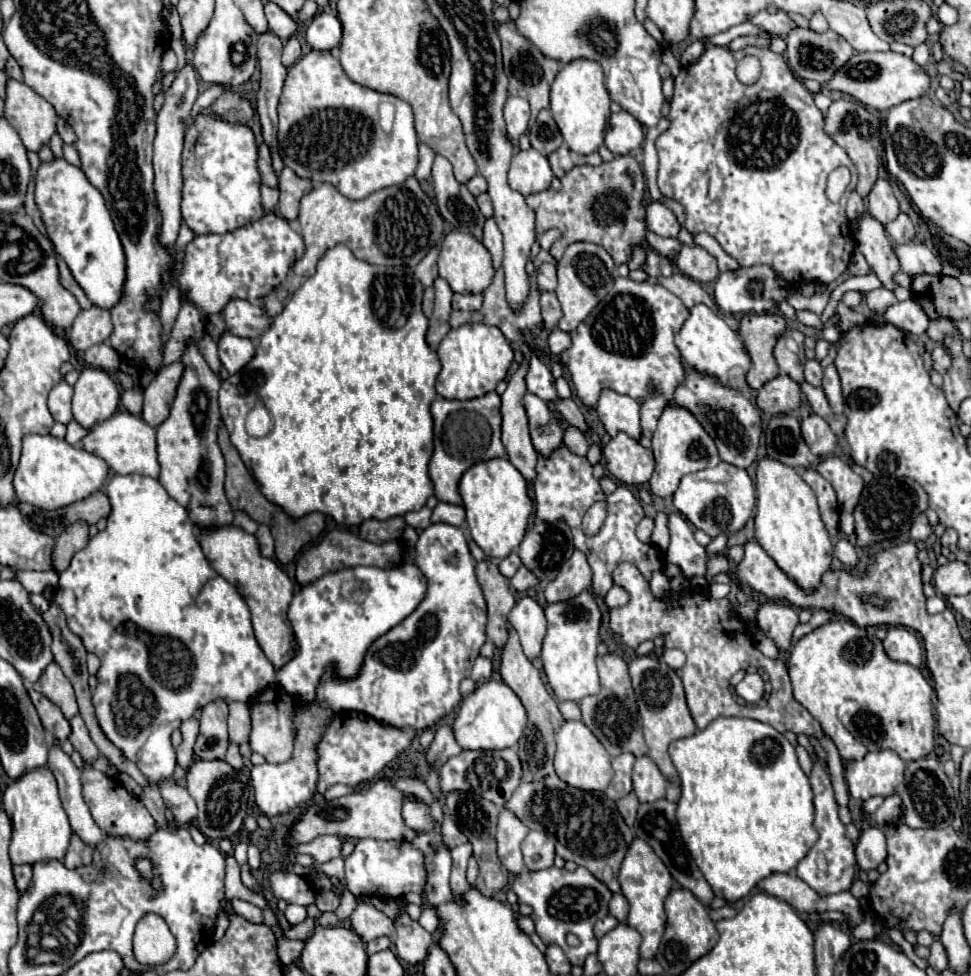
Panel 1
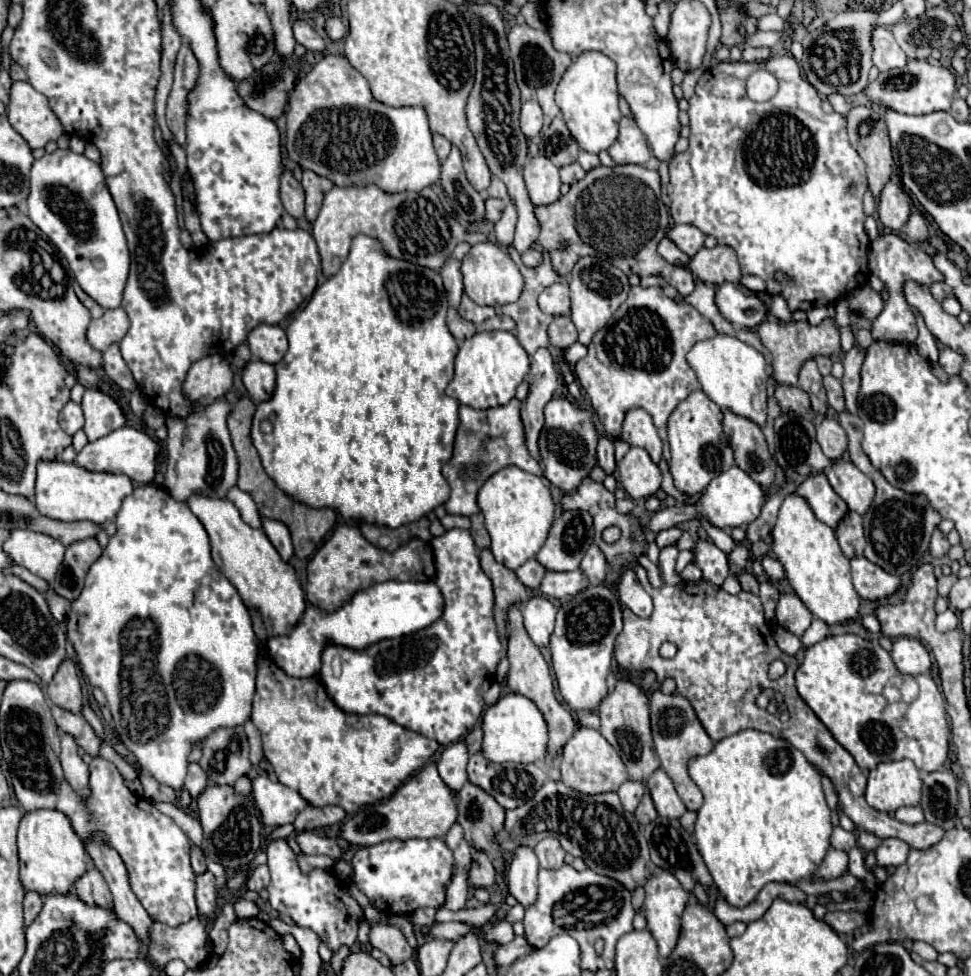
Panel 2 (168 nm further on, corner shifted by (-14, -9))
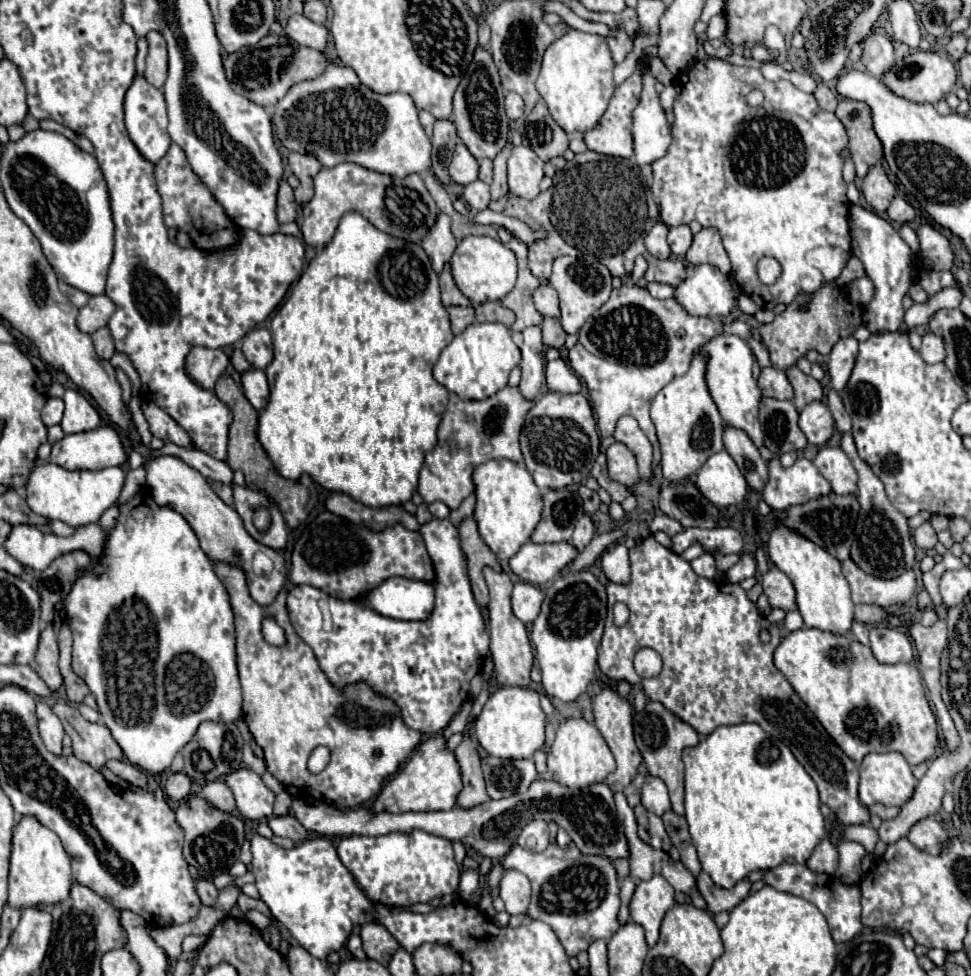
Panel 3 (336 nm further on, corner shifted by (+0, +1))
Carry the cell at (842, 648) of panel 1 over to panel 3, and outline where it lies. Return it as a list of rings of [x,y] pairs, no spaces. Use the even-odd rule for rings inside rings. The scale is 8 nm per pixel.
[[[816,628],[790,632],[776,648],[774,664],[848,758],[860,762],[870,752],[892,752],[894,748],[908,760],[910,766],[916,766],[934,756],[938,744],[936,716],[930,710],[922,676],[914,664],[880,664],[870,646]]]

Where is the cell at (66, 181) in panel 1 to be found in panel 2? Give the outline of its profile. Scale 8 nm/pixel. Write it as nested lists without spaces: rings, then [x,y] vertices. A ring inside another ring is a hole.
[[[60,148],[34,160],[30,168],[28,218],[58,246],[76,282],[90,298],[102,308],[120,306],[130,268],[130,252],[98,162]]]

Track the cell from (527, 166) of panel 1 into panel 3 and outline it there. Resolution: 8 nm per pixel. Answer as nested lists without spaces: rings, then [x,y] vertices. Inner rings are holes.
[[[514,146],[508,158],[508,186],[514,196],[536,198],[544,176],[544,162],[528,146]]]

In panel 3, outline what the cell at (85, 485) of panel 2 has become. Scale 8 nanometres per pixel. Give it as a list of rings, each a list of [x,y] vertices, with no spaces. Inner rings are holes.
[[[40,464],[30,472],[28,484],[26,484],[26,502],[28,506],[48,518],[48,520],[62,520],[70,526],[86,526],[90,522],[98,522],[100,514],[114,506],[122,486],[124,486],[124,470],[122,468],[104,468],[104,470],[66,470],[58,464]]]

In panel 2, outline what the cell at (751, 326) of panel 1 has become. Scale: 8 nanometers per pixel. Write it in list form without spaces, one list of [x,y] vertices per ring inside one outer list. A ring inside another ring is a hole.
[[[826,318],[818,326],[810,326],[808,322],[796,322],[796,324],[786,324],[786,322],[762,322],[758,328],[762,344],[770,350],[772,354],[772,376],[778,384],[798,384],[798,372],[806,360],[812,360],[816,356],[840,356],[842,346],[840,346],[840,332],[834,324],[834,320]]]

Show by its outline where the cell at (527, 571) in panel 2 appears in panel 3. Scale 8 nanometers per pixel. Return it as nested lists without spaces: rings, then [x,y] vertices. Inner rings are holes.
[[[526,542],[512,558],[512,572],[530,582],[530,584],[546,584],[556,578],[566,564],[576,558],[576,548],[570,542],[564,544],[532,544]]]

